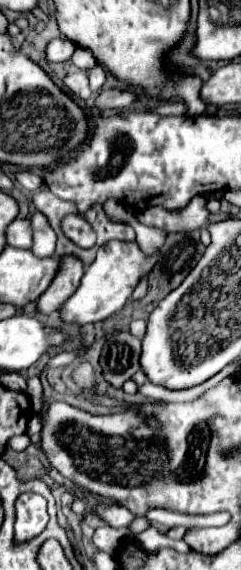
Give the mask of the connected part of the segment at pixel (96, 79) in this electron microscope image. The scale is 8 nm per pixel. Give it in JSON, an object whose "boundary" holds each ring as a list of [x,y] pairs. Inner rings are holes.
{"boundary":[[[94,66],[88,76],[90,76],[90,88],[92,88],[92,92],[100,92],[100,88],[106,82],[106,70],[102,66]]]}

